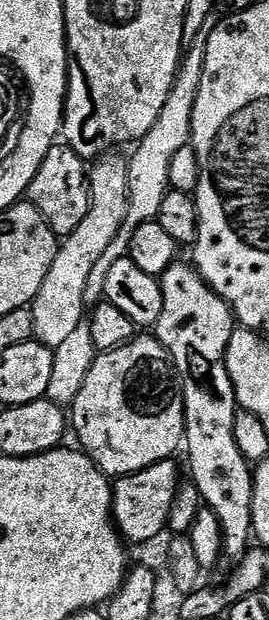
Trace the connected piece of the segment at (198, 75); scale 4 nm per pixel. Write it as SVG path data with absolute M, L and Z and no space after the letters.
M215 16L206 19L201 31L195 36L193 45L183 54L180 69L176 73L176 82L166 99L166 107L162 107L162 115L158 115L154 127L150 127L150 131L140 138L138 142L140 153L131 154L128 162L130 191L128 192L126 219L122 223L114 243L110 243L110 247L106 247L102 259L98 259L98 263L94 263L94 271L90 271L83 299L85 308L93 309L103 304L107 276L110 275L114 263L118 263L118 259L128 256L128 248L132 242L134 231L138 231L138 227L142 227L142 223L157 220L162 201L166 199L170 190L167 174L170 159L174 159L176 152L183 145L189 144L192 139L192 116L194 115L194 103L198 99L198 87L202 83L202 71L206 63L206 43L214 31L216 22Z

